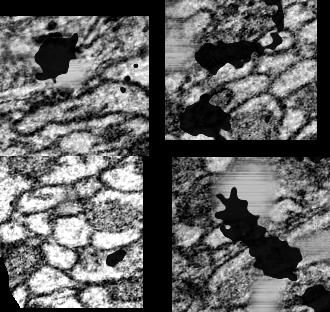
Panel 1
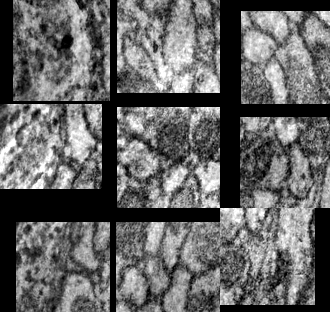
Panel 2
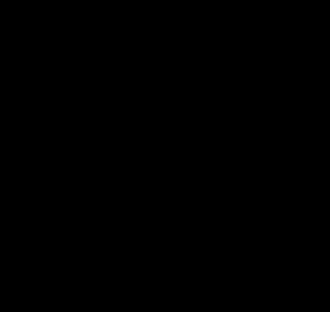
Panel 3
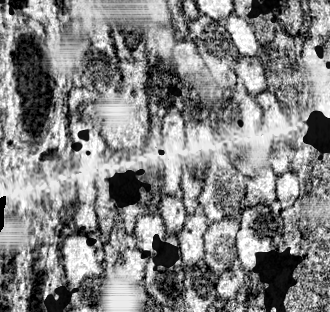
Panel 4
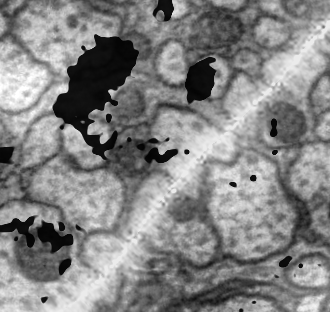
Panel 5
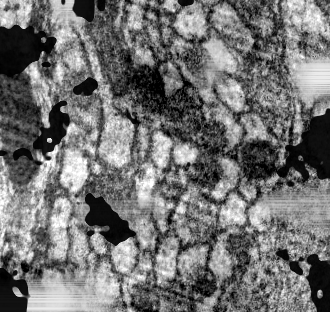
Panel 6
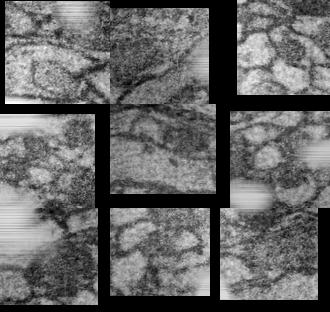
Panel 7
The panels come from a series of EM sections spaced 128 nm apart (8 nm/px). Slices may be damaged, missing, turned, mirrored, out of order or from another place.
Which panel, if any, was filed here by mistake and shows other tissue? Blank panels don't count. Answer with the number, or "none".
5

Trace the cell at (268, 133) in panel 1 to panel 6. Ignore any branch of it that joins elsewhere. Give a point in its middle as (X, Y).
(195, 221)

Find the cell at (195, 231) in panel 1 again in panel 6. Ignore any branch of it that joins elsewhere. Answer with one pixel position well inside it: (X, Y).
(229, 89)

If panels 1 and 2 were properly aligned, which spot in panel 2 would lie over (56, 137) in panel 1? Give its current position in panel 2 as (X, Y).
(132, 48)

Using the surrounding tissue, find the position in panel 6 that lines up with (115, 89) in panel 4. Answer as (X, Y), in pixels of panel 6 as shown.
(104, 121)

